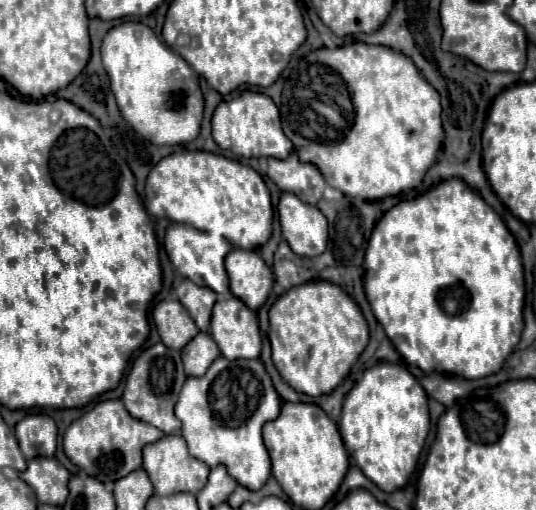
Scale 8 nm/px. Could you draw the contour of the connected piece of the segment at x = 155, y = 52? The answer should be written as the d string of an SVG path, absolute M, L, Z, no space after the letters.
M138 21L112 27L102 41L102 63L122 117L154 145L180 145L200 131L204 99L198 75L188 63Z

